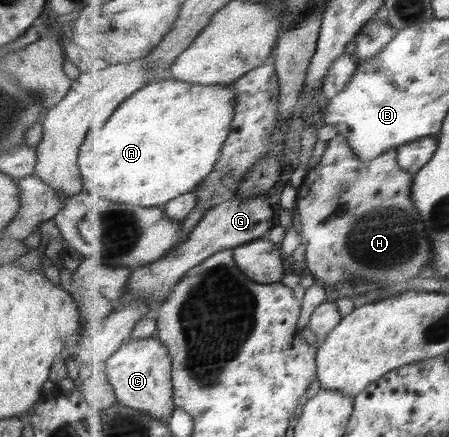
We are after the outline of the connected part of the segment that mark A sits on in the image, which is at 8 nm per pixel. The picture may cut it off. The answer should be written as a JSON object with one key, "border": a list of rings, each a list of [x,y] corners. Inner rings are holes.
{"border":[[[168,77],[164,81],[154,81],[131,95],[117,109],[117,112],[115,112],[111,120],[107,122],[101,131],[99,129],[93,129],[86,134],[77,157],[77,165],[83,181],[83,189],[88,195],[93,197],[103,196],[103,199],[141,207],[166,206],[169,202],[175,201],[175,198],[183,197],[184,194],[195,191],[199,185],[203,184],[203,181],[214,173],[218,165],[219,157],[222,156],[223,148],[226,146],[227,140],[230,138],[231,131],[234,128],[235,109],[237,109],[237,102],[235,102],[235,90],[233,90],[232,85],[217,84],[215,86],[201,86],[172,77]]]}

